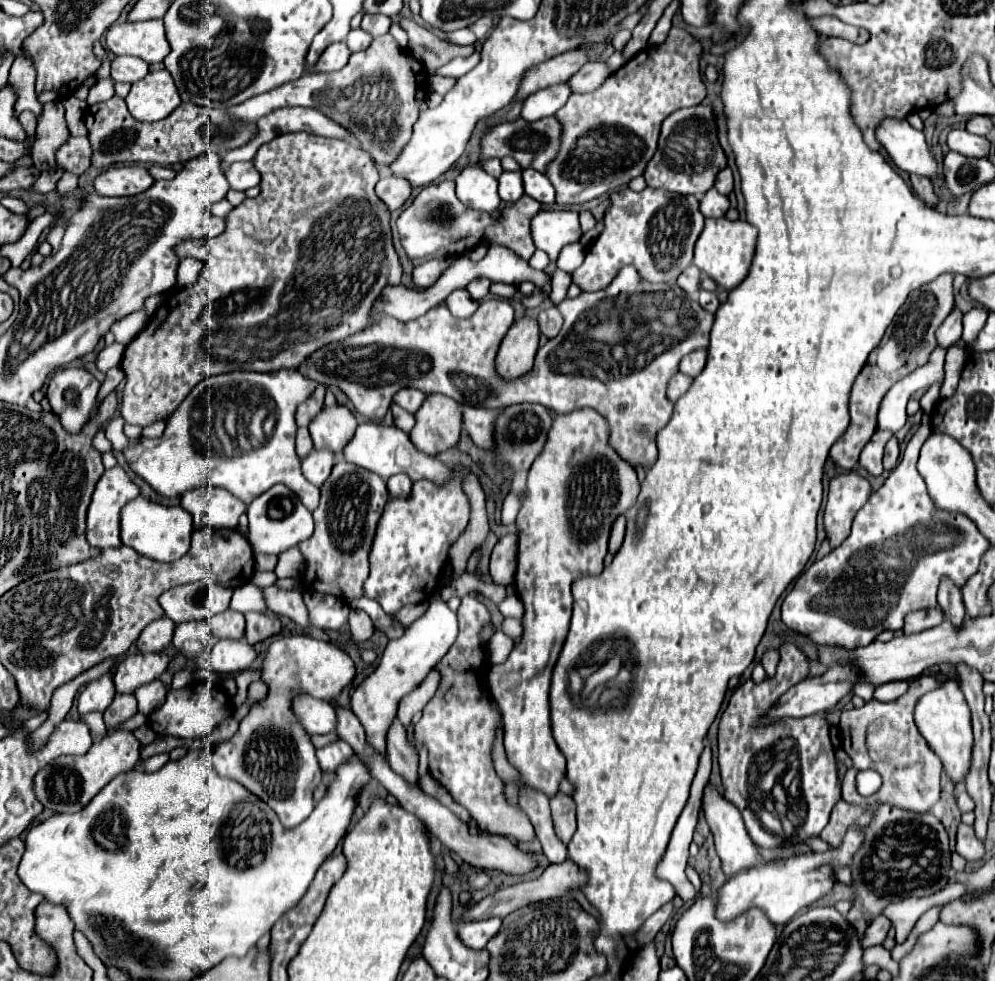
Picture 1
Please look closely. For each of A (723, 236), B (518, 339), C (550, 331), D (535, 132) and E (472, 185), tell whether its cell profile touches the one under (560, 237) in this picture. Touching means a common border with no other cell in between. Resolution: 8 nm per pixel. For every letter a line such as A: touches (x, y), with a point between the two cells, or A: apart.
A: apart
B: apart
C: apart
D: apart
E: apart

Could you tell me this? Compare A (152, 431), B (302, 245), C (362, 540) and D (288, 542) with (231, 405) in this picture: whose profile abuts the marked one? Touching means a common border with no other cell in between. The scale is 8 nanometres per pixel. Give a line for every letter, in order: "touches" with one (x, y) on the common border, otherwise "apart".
A: touches (156, 437)
B: touches (236, 371)
C: touches (318, 501)
D: touches (290, 490)

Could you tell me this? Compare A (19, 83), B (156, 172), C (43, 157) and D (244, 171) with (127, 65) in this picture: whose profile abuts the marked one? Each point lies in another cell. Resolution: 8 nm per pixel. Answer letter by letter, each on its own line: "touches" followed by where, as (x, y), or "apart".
A: apart
B: apart
C: apart
D: apart

